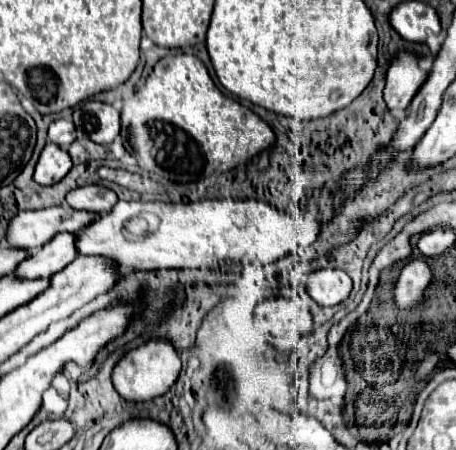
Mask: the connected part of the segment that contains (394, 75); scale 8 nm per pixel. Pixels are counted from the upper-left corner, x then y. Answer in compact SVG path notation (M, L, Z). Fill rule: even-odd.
M398 52L386 74L384 102L390 112L406 110L418 88L424 84L426 72L418 68L418 58L412 52Z

